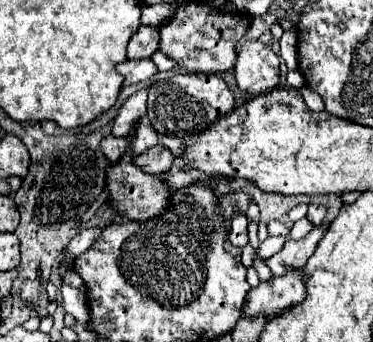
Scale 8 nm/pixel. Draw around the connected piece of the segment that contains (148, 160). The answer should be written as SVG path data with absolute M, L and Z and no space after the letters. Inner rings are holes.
M154 146L136 156L136 166L146 174L166 174L172 166L172 152L164 146Z

